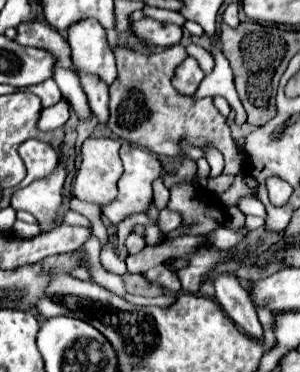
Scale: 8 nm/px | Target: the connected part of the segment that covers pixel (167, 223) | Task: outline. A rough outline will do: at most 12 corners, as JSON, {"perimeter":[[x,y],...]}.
{"perimeter":[[162,210],[158,226],[164,236],[182,224],[182,214],[176,210]]}

